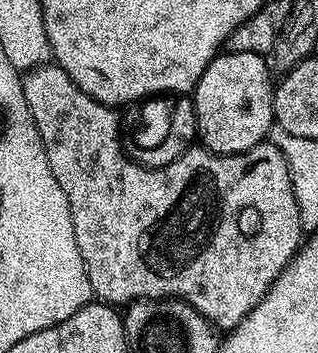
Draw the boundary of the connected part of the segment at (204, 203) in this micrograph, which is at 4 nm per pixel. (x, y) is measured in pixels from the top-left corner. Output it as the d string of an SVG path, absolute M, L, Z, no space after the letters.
M55 64L37 66L35 70L27 71L23 80L30 116L33 117L33 123L38 128L42 144L45 145L50 172L54 172L54 180L58 180L62 192L66 192L68 197L68 207L74 224L74 240L78 244L78 252L82 252L93 295L105 304L127 304L136 302L139 298L178 298L181 302L193 306L217 331L233 330L264 299L268 289L302 245L298 200L294 196L290 168L284 153L268 140L241 154L214 154L211 150L205 150L203 145L196 144L170 164L151 168L141 166L140 163L132 161L124 151L122 125L120 126L120 118L116 115L119 113L113 107L94 100L94 96L86 96L86 92L82 92L82 88L78 88L78 84L74 84L74 80L66 76L62 67Z

